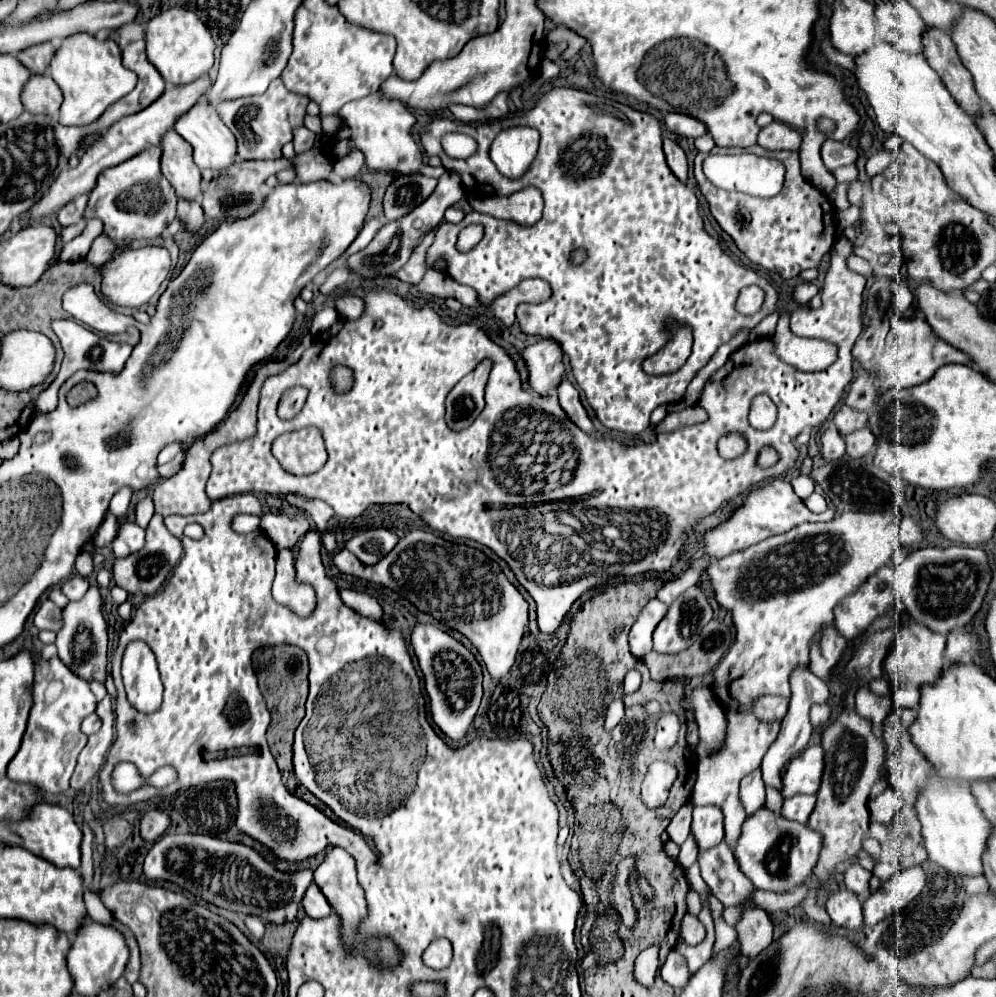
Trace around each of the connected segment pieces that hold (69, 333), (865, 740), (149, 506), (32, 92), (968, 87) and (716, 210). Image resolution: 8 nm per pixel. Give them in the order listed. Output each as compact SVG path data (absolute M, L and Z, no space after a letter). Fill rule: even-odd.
M56 320L52 324L56 336L60 338L60 344L64 348L64 360L62 360L62 368L60 368L60 374L56 376L56 380L43 390L35 401L35 410L33 419L45 414L46 412L54 410L58 404L58 388L72 376L76 374L78 370L96 370L96 372L114 372L114 374L120 374L124 370L124 364L128 360L128 356L132 354L132 346L128 344L118 344L118 342L112 342L112 340L106 340L102 336L98 336L96 332L80 326L78 322L74 320Z
M844 706L838 716L822 728L820 740L824 746L824 774L818 790L818 802L808 824L824 834L824 848L814 874L826 882L836 864L850 860L862 848L862 840L868 836L870 826L870 790L886 776L886 766L884 742L874 736L870 720L862 718L854 708Z
M146 496L142 498L138 504L136 504L136 524L146 528L148 526L148 520L152 518L154 514L154 504L152 504L152 496Z
M32 74L22 90L24 110L30 114L56 116L62 104L62 92L48 74Z
M926 26L922 34L922 48L924 48L924 58L938 72L948 92L956 98L960 106L964 106L964 110L970 116L976 116L980 110L980 98L974 90L972 74L964 68L964 64L956 54L950 34Z
M752 146L748 148L748 152L776 158L786 166L786 182L784 182L782 192L774 198L754 198L748 194L734 194L734 192L718 190L716 186L710 184L710 180L702 172L702 162L708 154L698 154L694 160L694 178L698 182L700 192L710 204L712 216L716 218L720 228L732 236L736 246L754 264L768 268L770 272L778 272L784 280L796 278L806 268L818 268L822 256L834 244L834 234L836 234L834 206L812 184L804 182L800 174L800 160L798 160L796 150L770 152L760 146Z

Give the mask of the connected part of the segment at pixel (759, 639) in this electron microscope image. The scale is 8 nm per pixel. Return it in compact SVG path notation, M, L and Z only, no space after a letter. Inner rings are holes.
M884 510L884 512L844 512L842 516L830 520L830 522L818 522L818 524L800 524L792 528L786 534L778 534L772 538L766 538L764 542L758 542L756 546L750 546L748 550L732 552L720 560L714 560L706 574L710 578L714 598L720 608L732 614L732 622L736 628L736 642L728 648L720 664L712 670L710 686L718 700L724 706L724 714L728 718L726 726L726 738L722 746L698 760L698 774L692 794L692 804L714 804L724 812L724 828L726 828L726 842L728 846L736 846L736 838L740 836L740 826L744 822L744 810L738 800L738 784L744 776L748 776L752 770L760 768L758 754L766 754L770 744L776 740L780 722L764 722L760 726L760 720L752 714L752 702L756 698L762 698L764 694L780 694L790 696L790 684L788 676L798 664L808 664L808 646L812 636L822 628L832 624L832 608L842 600L846 594L854 592L870 574L874 574L884 562L890 560L898 536L898 524L900 514L898 510ZM770 556L770 572L772 580L768 580L766 596L748 596L746 590L740 588L740 578L744 576L746 568L752 564L752 560L762 560Z

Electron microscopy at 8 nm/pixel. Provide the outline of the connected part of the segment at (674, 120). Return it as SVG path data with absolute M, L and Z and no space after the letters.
M678 112L664 114L664 124L672 134L678 134L684 138L698 138L698 136L706 134L706 126L702 122L698 122L692 116L678 114Z

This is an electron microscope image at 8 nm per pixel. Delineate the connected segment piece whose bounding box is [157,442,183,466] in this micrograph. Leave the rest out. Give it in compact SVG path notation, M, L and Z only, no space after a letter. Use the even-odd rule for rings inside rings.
M174 442L167 445L165 448L163 448L157 457L157 466L169 462L182 450L183 449L179 443Z

